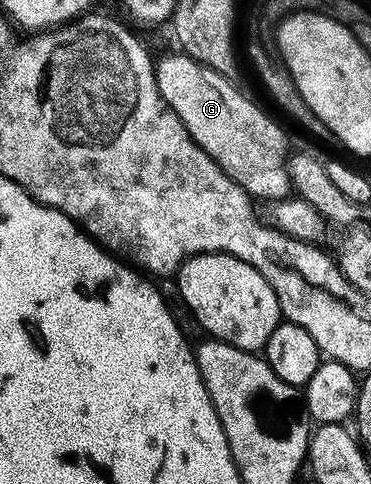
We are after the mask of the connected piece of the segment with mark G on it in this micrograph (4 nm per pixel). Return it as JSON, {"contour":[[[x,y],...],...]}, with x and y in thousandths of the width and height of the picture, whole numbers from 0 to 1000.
{"contour":[[[499,110],[447,114],[423,124],[415,157],[420,176],[431,184],[437,205],[485,242],[485,250],[507,267],[512,287],[561,324],[571,324],[593,341],[593,349],[625,374],[636,374],[666,403],[687,413],[730,415],[768,411],[784,401],[787,372],[776,351],[776,310],[771,312],[771,279],[760,262],[728,238],[714,238],[668,198],[652,188],[639,188],[620,174],[623,165],[606,155],[582,151],[569,138],[528,128],[520,118]]]}

